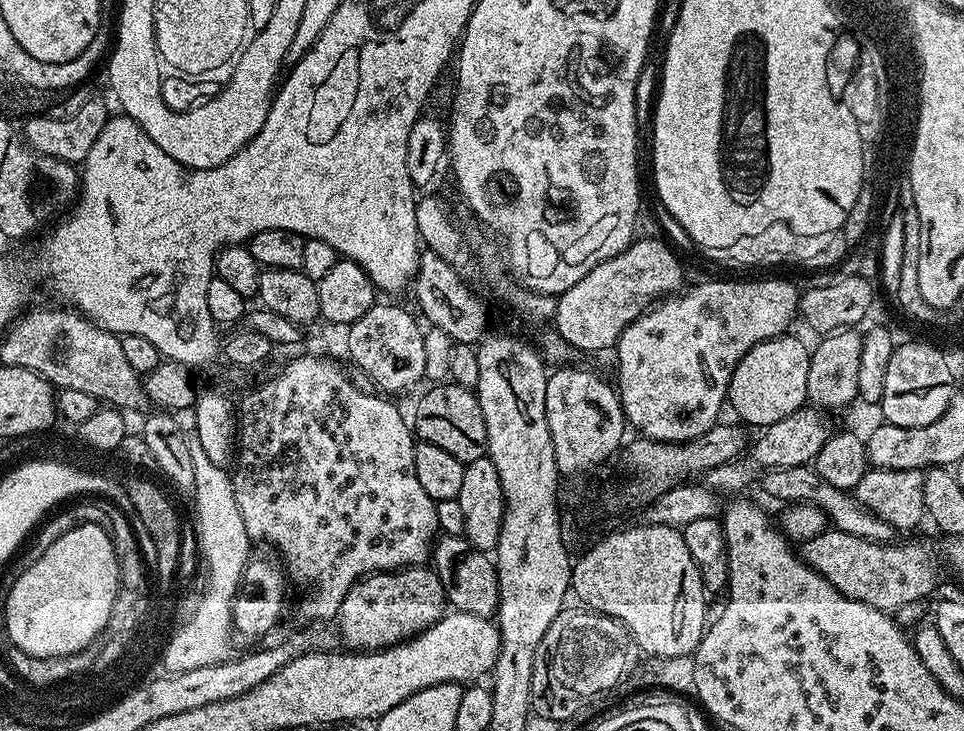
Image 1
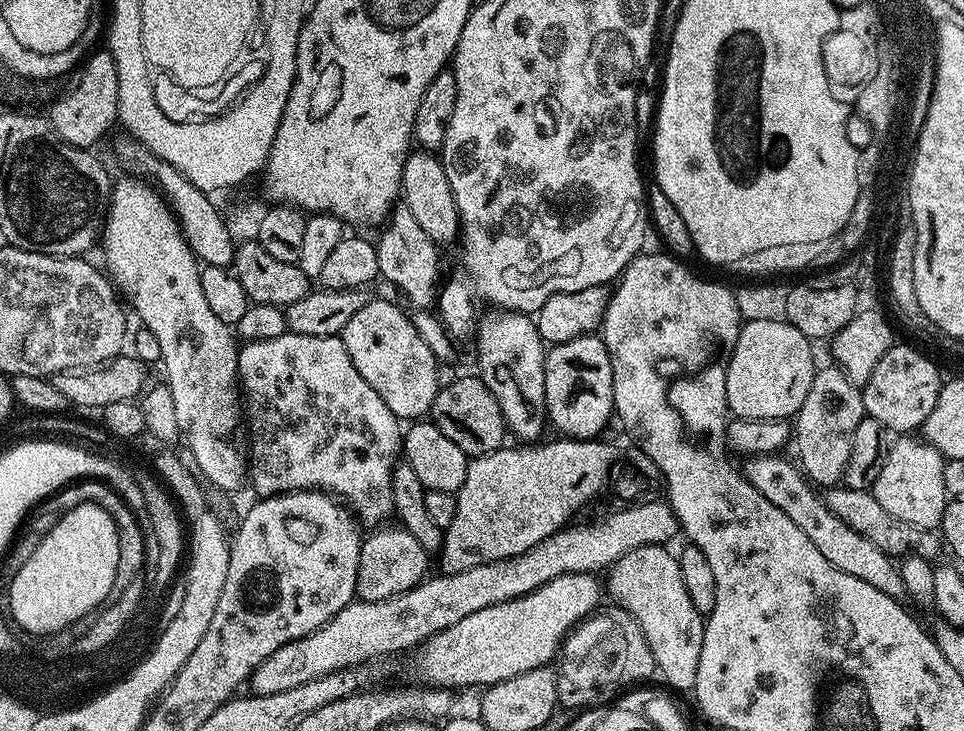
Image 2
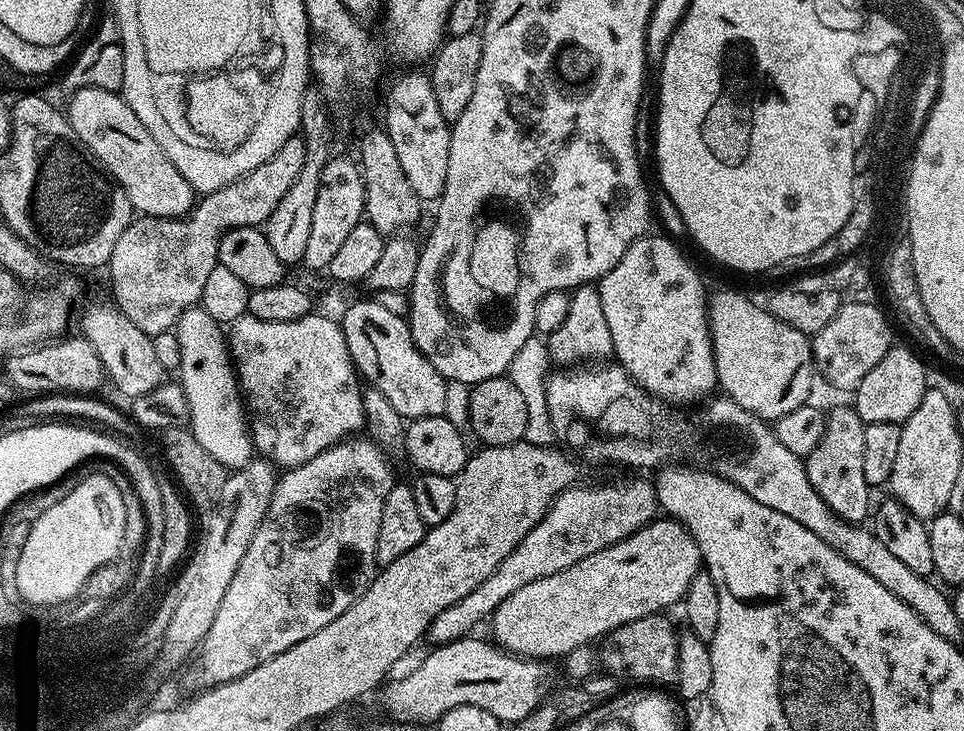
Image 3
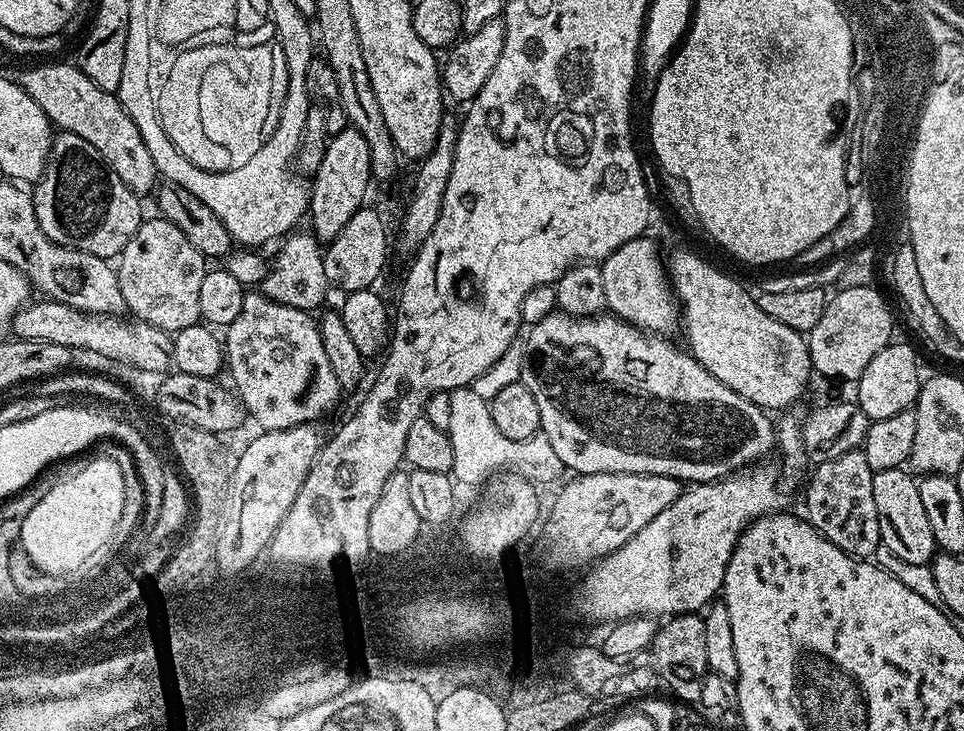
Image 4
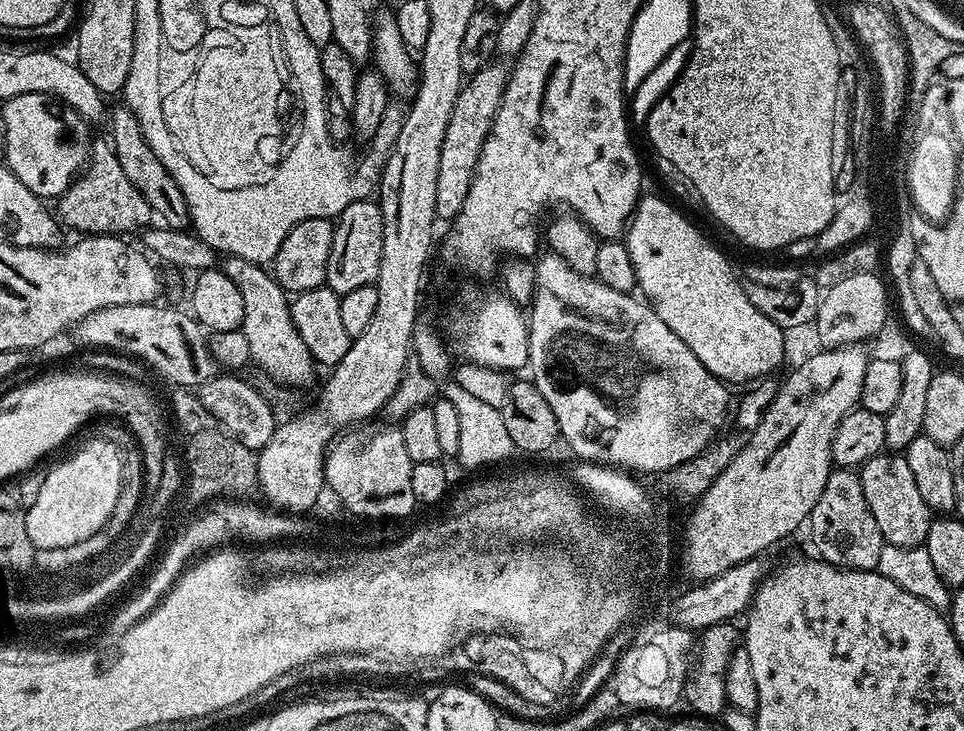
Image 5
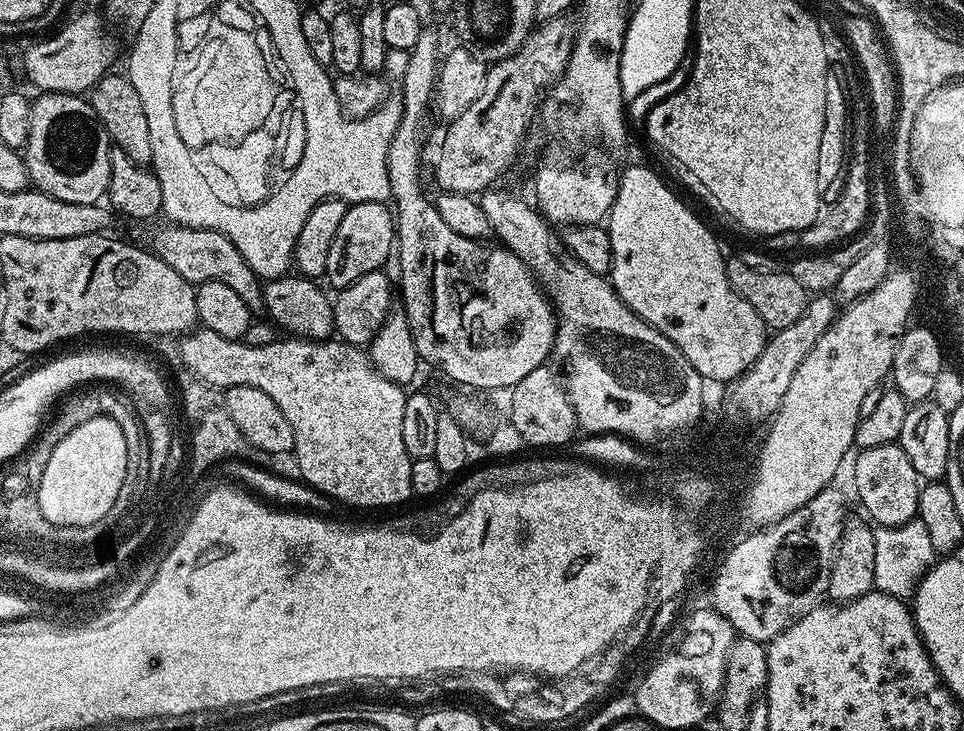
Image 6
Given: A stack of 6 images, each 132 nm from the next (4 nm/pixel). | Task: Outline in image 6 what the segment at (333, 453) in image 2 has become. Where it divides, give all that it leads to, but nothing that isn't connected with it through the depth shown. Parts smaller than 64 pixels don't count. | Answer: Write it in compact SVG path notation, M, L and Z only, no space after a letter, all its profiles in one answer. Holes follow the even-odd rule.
M164 222L152 236L150 251L158 258L162 258L166 266L174 266L174 270L178 270L178 274L182 274L182 278L186 278L186 282L190 282L193 286L205 284L207 280L226 282L226 286L231 286L242 297L242 302L246 302L248 308L256 310L261 307L261 281L255 270L246 262L246 258L238 254L238 246L234 246L234 242L226 238L226 234Z

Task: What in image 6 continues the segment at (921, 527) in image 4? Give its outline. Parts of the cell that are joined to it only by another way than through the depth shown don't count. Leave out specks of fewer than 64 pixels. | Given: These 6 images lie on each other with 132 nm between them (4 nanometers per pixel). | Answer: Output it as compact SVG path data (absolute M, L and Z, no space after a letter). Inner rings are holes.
M894 443L862 448L855 454L857 456L852 464L852 484L856 487L856 496L860 499L861 506L868 511L867 519L873 525L882 527L900 527L917 519L918 494L922 481L914 466L910 466L906 450L902 450L899 443Z

